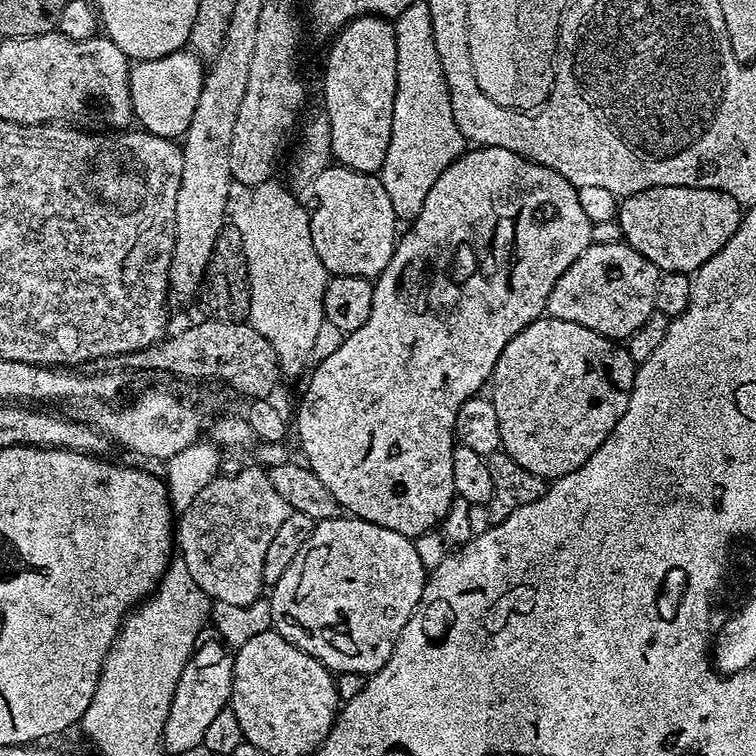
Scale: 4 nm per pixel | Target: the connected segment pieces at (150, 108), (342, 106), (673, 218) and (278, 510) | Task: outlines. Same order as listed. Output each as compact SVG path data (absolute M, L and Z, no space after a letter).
M191 50L171 52L153 60L135 61L128 70L128 93L135 123L155 136L183 137L194 114L194 106L198 106L201 79L201 57Z
M359 16L339 29L331 40L332 49L324 64L322 107L330 120L332 159L341 168L379 173L392 129L396 29L383 16Z
M658 186L642 188L638 194L625 196L618 204L618 222L623 243L629 244L661 272L695 273L714 254L723 252L726 242L738 230L742 206L730 194L713 188L687 188L686 186Z
M240 466L236 472L216 474L198 494L184 512L179 513L178 523L174 528L174 540L178 545L179 559L184 561L190 578L198 584L212 602L230 602L230 606L246 606L250 602L261 599L265 591L264 579L260 576L260 564L264 560L270 541L274 538L274 530L286 522L289 507L281 495L271 485L267 471L260 468Z

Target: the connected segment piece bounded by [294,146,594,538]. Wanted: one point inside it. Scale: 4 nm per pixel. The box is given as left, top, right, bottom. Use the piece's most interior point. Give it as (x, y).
(496, 230)

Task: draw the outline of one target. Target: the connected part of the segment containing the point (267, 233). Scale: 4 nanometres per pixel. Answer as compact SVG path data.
M275 179L251 186L233 183L228 189L226 216L242 238L244 264L248 267L247 323L270 344L276 355L279 375L284 377L298 375L309 359L318 328L325 322L322 298L330 274L322 266L310 238L309 209L304 209L283 183L276 183Z

